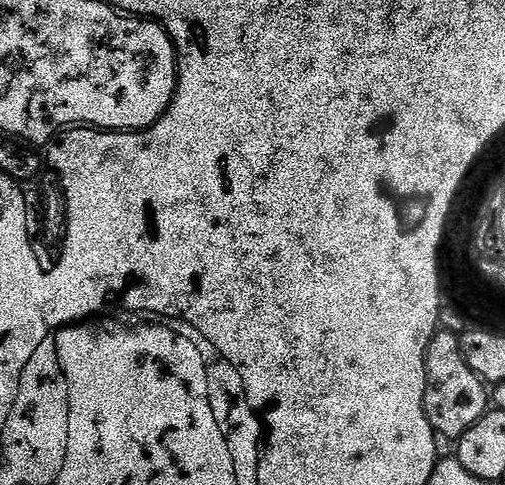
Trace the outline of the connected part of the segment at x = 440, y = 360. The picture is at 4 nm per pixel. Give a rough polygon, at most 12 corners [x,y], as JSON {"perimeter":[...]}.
{"perimeter":[[458,335],[427,347],[423,405],[440,437],[462,436],[488,411]]}

